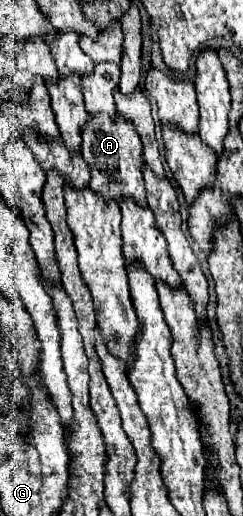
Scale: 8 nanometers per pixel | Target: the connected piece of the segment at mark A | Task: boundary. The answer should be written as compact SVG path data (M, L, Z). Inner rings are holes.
M108 115L90 117L82 131L82 157L90 167L90 189L98 191L102 199L116 203L130 199L136 205L146 207L146 191L142 179L142 143L136 129L124 117L118 115L114 121Z

